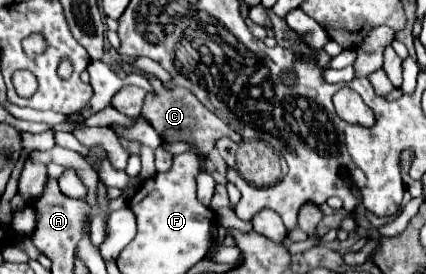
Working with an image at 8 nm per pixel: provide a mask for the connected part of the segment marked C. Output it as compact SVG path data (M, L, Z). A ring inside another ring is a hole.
M148 78L150 84L154 86L156 94L148 94L144 98L144 108L142 108L142 114L148 118L148 122L154 126L154 130L162 136L164 142L190 142L194 146L200 148L200 152L206 156L218 138L222 136L230 136L233 141L240 142L242 137L237 132L232 132L228 128L226 122L222 122L218 116L214 116L210 110L206 110L206 106L202 106L198 102L198 98L194 98L194 94L190 90L184 90L184 88L174 88L174 90L168 90L164 88L164 84L158 80L158 78Z

